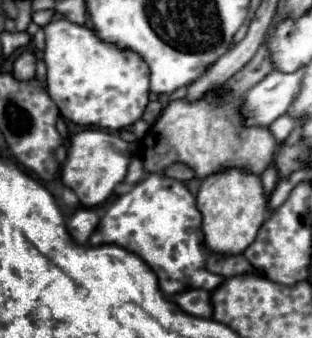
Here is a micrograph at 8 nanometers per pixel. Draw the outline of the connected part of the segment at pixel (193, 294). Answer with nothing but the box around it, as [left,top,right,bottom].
[172,288,212,318]

